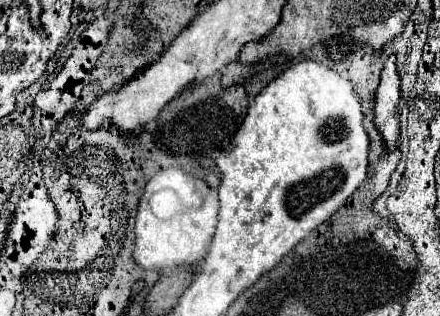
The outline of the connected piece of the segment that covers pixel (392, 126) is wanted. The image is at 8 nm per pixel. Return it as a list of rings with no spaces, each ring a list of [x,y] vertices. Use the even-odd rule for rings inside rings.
[[[389,57],[381,73],[381,83],[375,91],[375,109],[373,123],[383,137],[383,143],[389,151],[397,149],[399,137],[399,87],[401,77],[395,67],[395,57]]]

